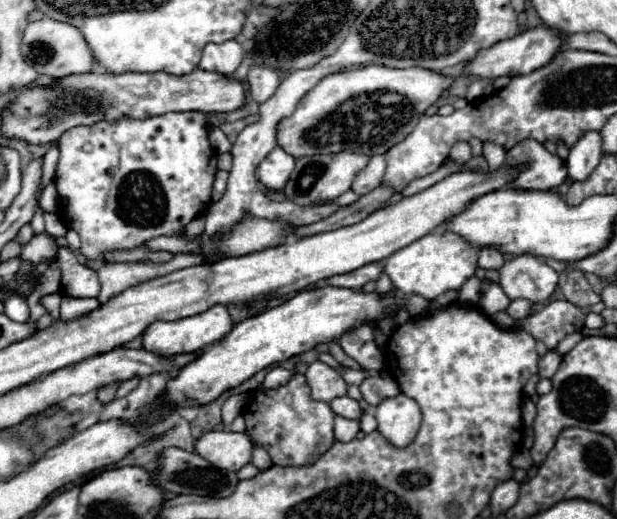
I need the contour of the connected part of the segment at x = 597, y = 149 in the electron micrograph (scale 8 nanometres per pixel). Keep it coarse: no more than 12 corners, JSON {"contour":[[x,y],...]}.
{"contour":[[585,133],[565,161],[573,181],[585,181],[601,161],[601,135]]}

